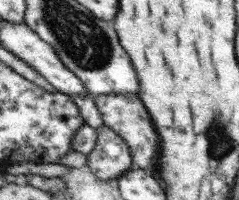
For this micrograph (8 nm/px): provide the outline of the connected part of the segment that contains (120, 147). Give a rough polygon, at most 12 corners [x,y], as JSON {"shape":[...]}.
{"shape":[[110,128],[96,129],[86,165],[102,181],[129,169],[130,152]]}

